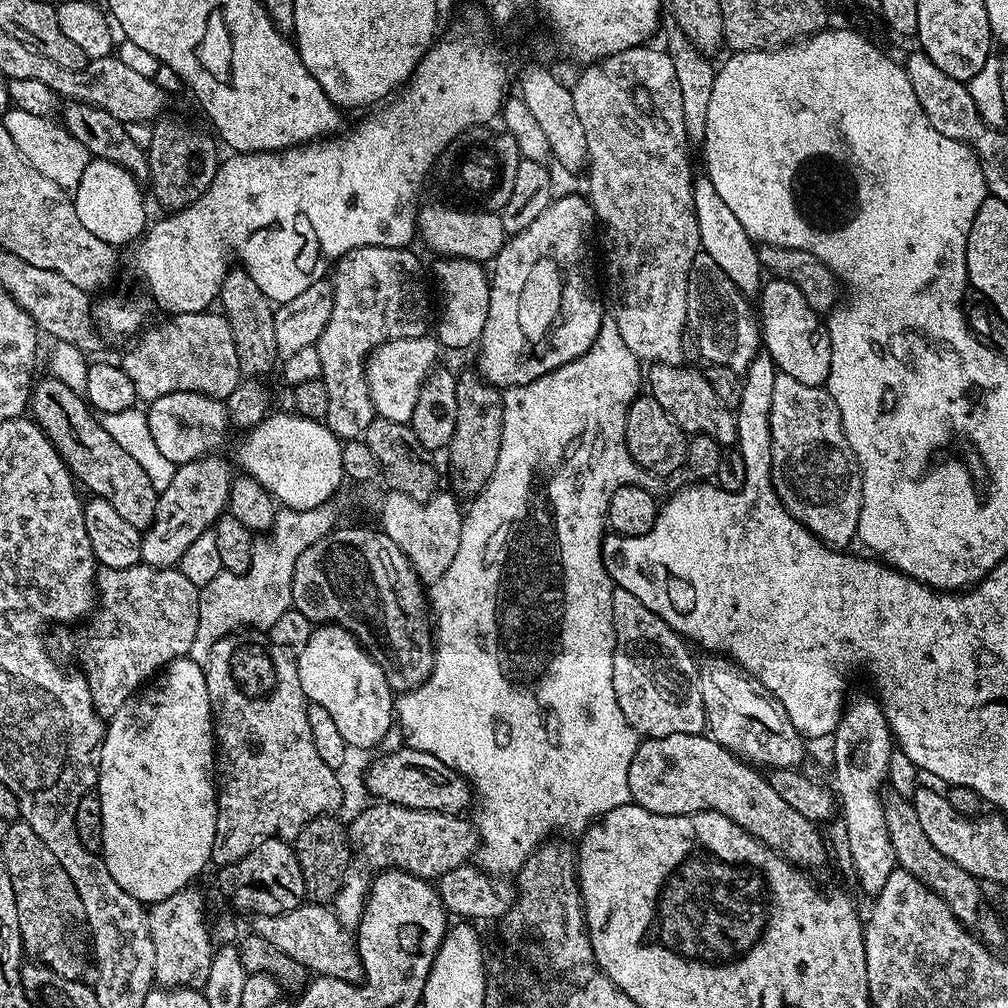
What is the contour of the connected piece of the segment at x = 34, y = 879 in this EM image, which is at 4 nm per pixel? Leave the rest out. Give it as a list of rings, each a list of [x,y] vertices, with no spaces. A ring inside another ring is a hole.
[[[23,822],[9,823],[6,834],[2,838],[4,852],[2,858],[6,862],[6,870],[10,874],[10,886],[14,886],[14,898],[18,906],[18,926],[20,937],[24,943],[24,951],[35,963],[44,964],[54,974],[62,974],[62,978],[79,980],[85,974],[84,963],[90,960],[90,929],[84,916],[82,898],[78,898],[78,890],[74,890],[74,882],[66,870],[62,870],[62,862],[50,854],[50,846],[30,830]]]

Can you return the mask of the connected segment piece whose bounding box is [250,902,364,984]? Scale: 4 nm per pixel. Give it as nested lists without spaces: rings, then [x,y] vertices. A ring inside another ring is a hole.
[[[305,902],[289,912],[255,914],[251,920],[253,933],[278,946],[283,954],[301,963],[309,973],[338,978],[345,984],[360,984],[364,980],[364,967],[360,965],[360,955],[356,953],[353,933],[342,927],[340,919],[327,903]]]

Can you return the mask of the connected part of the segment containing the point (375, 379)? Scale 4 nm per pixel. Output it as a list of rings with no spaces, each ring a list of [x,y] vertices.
[[[431,335],[418,338],[391,340],[373,348],[364,365],[366,382],[370,390],[370,398],[374,402],[377,417],[390,422],[408,424],[414,414],[414,406],[418,402],[418,394],[426,382],[426,378],[437,367],[436,360],[442,353],[439,343]]]

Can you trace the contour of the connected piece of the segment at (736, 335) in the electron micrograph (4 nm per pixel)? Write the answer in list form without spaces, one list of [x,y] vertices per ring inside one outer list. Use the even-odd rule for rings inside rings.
[[[704,251],[696,253],[688,275],[686,290],[686,328],[696,339],[696,348],[708,364],[725,364],[730,370],[747,373],[750,362],[762,350],[760,322],[757,313],[748,305],[749,297],[722,271],[722,266]]]

